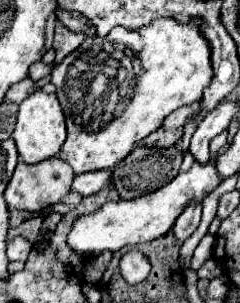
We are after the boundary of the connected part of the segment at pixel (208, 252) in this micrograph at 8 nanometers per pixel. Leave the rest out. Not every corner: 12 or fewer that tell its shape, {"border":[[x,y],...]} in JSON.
{"border":[[211,232],[199,242],[191,266],[199,270],[201,264],[213,256],[215,236]]}

